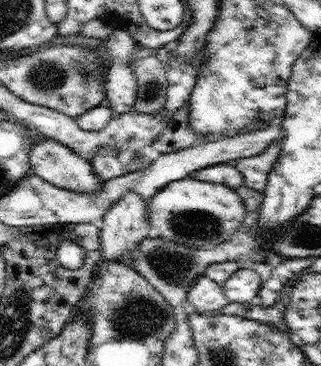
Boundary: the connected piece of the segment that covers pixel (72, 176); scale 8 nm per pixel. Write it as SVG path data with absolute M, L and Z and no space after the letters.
M47 138L33 144L29 165L31 172L65 190L97 194L103 188L103 179L93 171L90 161L55 139Z

